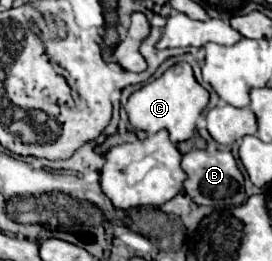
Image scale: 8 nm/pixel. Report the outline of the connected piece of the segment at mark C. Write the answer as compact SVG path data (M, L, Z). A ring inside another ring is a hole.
M176 63L174 67L166 69L162 77L146 83L142 89L134 91L128 97L126 113L134 129L142 129L146 133L156 133L160 129L168 129L170 139L174 143L186 141L192 137L196 129L196 119L208 105L208 91L196 81L192 67L188 63Z

